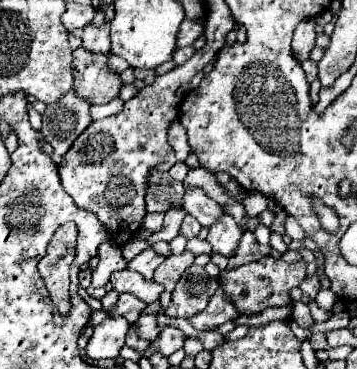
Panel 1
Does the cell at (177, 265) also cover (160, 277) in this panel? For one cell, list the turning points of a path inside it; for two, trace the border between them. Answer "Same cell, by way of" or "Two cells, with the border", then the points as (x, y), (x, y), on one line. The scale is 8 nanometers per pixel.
Same cell, by way of (168, 267)

